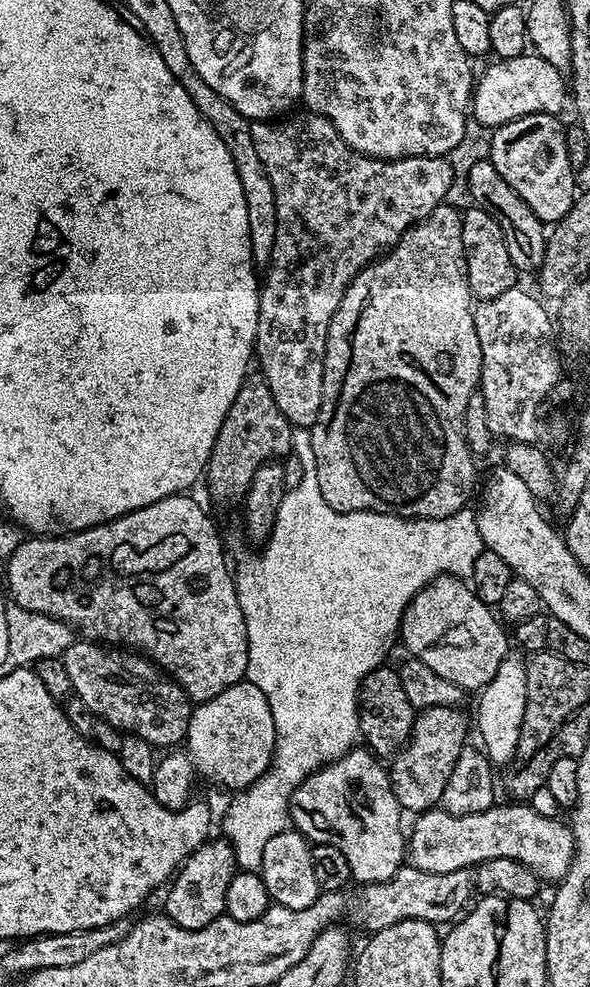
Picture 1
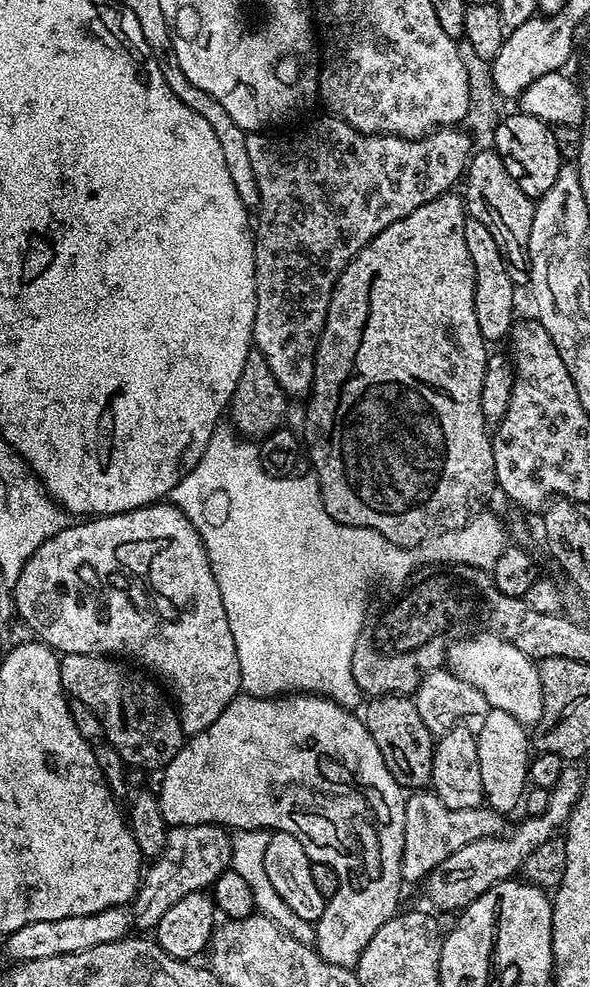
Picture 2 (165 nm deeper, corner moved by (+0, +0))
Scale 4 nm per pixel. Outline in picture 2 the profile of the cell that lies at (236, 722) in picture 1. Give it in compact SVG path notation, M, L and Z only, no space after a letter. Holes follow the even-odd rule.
M241 694L214 718L214 722L197 736L191 737L181 748L180 752L162 770L164 776L160 780L158 795L162 818L169 826L182 824L218 824L228 830L241 828L263 828L294 834L298 842L302 842L302 850L311 858L313 864L330 866L338 874L340 885L335 896L327 897L324 913L316 925L316 943L314 945L322 959L334 966L355 969L357 962L362 958L362 950L370 946L370 938L386 926L386 922L397 915L400 904L400 884L402 885L402 854L404 853L404 831L406 830L406 814L404 813L405 789L386 770L386 762L382 762L382 754L378 754L378 746L374 746L374 738L370 738L370 730L366 730L363 719L355 711L343 708L334 703L327 696L315 694L289 694L279 698L265 698Z

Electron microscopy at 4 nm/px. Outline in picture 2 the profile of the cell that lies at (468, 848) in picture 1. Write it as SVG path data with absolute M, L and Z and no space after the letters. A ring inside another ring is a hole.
M416 790L404 801L406 830L404 831L404 853L402 854L401 877L405 881L423 881L428 873L433 872L454 850L470 846L470 842L483 836L498 836L505 831L505 817L490 807L481 806L470 810L450 810L431 790Z

